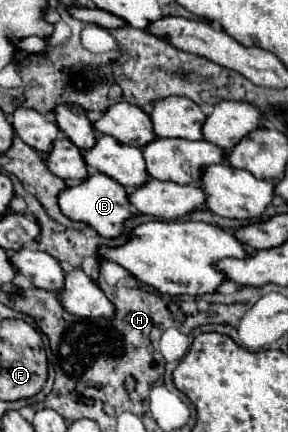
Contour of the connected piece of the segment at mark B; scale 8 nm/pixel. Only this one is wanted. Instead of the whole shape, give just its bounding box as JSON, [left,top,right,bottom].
[58,172,132,238]

